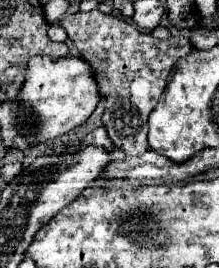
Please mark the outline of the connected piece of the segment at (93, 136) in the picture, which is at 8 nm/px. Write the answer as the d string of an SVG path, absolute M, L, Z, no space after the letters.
M97 127L93 129L91 133L87 133L81 140L81 147L87 147L87 145L99 145L99 147L105 147L107 151L113 151L113 143L111 139L107 137L107 131L103 127Z

